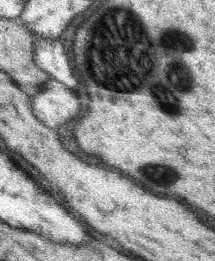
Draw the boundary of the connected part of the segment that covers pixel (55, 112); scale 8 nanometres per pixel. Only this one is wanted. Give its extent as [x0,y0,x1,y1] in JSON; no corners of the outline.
[30,78,82,130]

